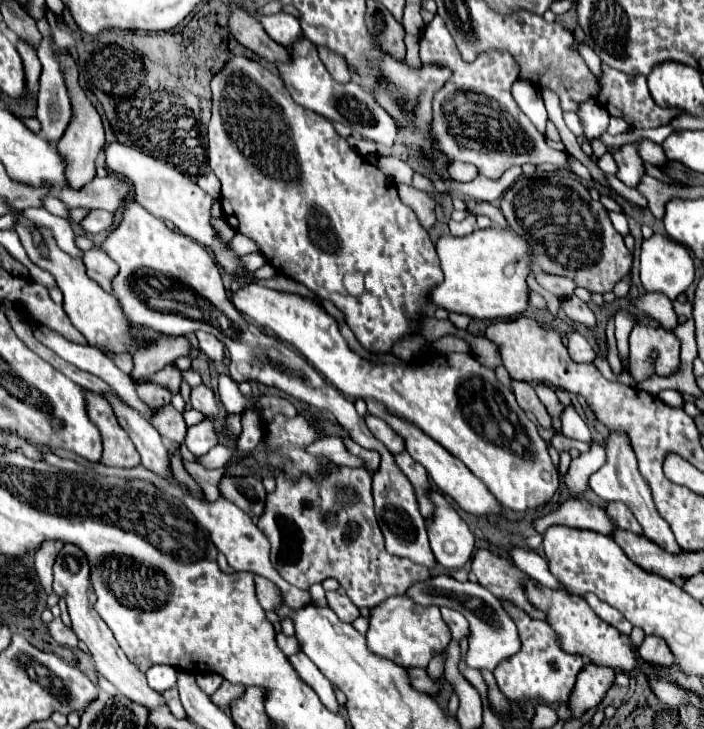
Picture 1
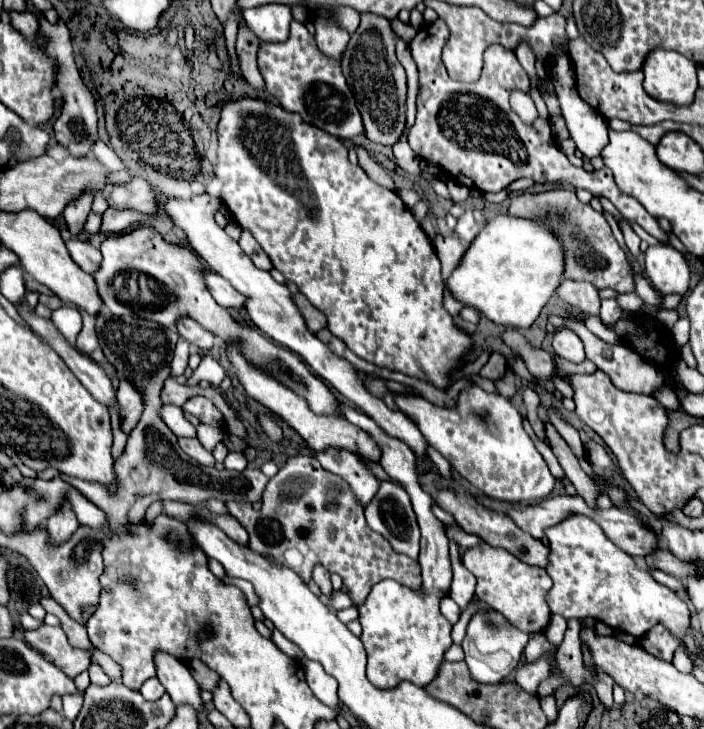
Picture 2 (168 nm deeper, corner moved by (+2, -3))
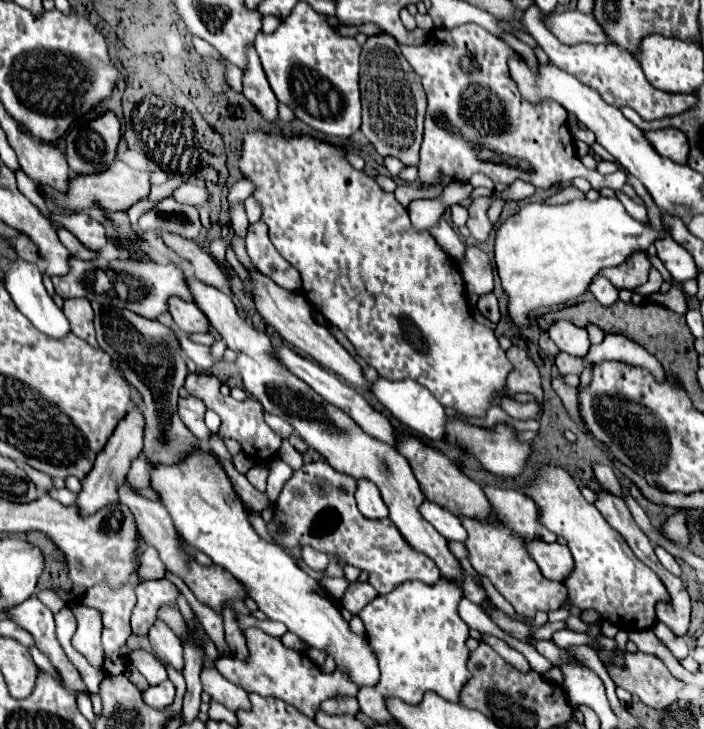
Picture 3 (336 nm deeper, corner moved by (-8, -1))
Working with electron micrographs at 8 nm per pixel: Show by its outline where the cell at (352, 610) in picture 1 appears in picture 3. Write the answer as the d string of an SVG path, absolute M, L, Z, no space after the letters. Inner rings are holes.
M302 546L302 560L312 568L312 570L324 570L328 566L328 556L324 552L314 550L312 546Z

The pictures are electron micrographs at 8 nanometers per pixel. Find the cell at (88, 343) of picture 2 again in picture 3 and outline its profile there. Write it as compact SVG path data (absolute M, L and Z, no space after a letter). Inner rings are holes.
M70 298L70 300L64 300L62 310L64 310L64 316L70 322L72 334L76 334L78 338L84 338L90 346L98 348L96 334L94 334L94 324L92 324L94 312L92 312L90 302L84 300L84 298Z

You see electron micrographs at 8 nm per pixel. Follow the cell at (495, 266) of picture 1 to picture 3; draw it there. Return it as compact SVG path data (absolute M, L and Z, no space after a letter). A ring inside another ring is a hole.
M598 198L596 202L590 200L572 200L562 206L552 206L544 202L532 202L524 206L516 216L510 216L496 232L496 268L502 280L504 292L508 294L508 310L512 320L518 326L528 326L528 312L540 306L554 306L564 304L580 294L584 294L594 280L594 276L602 268L618 266L634 252L646 252L650 244L664 238L664 232L658 232L650 226L650 222L640 222L632 218L622 202L612 198Z

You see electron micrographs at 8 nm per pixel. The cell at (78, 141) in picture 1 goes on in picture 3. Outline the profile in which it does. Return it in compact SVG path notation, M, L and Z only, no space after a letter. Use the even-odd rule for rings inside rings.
M52 213L50 219L57 225L68 228L88 250L100 252L108 242L104 226L84 213L68 213L67 215Z

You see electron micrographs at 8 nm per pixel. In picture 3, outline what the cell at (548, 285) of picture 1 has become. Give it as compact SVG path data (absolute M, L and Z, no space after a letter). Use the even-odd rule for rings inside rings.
M596 276L592 280L590 292L596 296L596 300L604 306L612 306L618 300L618 288L604 276Z

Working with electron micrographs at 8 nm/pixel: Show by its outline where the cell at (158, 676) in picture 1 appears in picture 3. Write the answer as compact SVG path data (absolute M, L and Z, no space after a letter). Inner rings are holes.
M164 680L162 684L156 684L156 686L150 686L148 690L144 690L142 698L150 708L164 710L174 702L174 686L170 680Z

